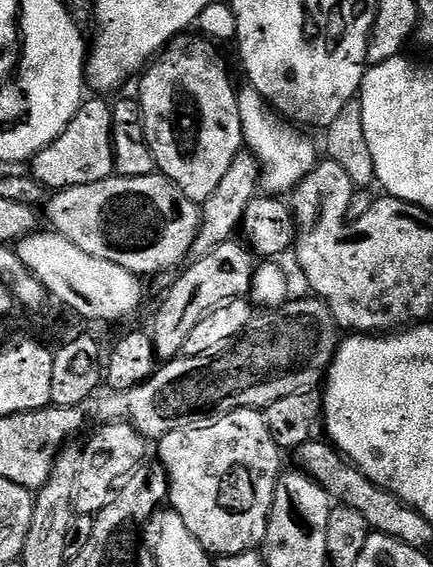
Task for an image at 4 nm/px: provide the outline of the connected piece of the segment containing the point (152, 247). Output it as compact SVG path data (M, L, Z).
M157 171L143 177L115 175L100 183L57 190L45 202L45 209L53 232L76 243L80 251L108 259L108 263L116 263L142 279L170 273L183 264L200 220L199 206Z

